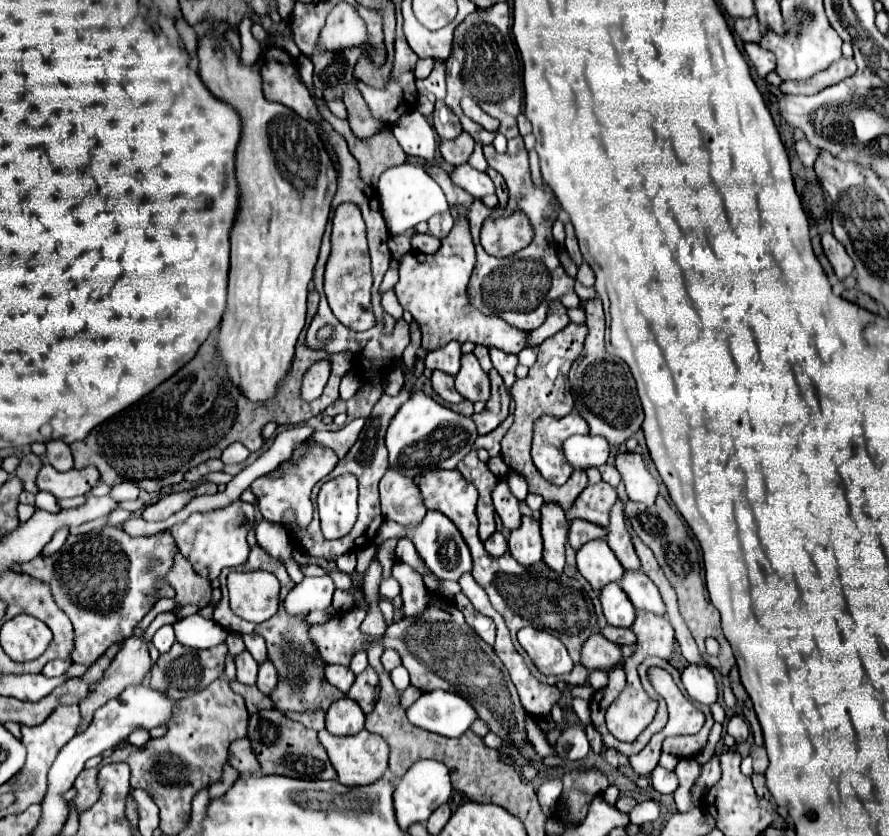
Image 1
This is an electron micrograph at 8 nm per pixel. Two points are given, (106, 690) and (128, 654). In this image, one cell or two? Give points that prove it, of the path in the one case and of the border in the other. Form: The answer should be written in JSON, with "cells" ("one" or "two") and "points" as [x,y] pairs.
{"cells":"one","points":[[117,672]]}

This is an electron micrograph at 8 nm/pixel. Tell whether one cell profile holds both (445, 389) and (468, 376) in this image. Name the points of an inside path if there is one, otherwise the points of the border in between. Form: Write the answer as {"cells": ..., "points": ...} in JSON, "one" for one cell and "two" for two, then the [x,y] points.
{"cells":"two","points":[[455,377],[456,390],[465,399]]}

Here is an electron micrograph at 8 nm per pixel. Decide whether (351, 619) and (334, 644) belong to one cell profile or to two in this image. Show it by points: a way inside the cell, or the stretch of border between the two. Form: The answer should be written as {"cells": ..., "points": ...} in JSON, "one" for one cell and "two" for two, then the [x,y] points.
{"cells":"one","points":[[340,633]]}

